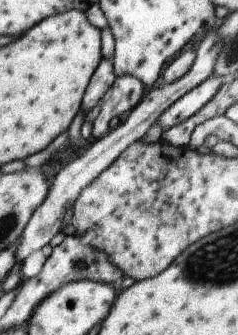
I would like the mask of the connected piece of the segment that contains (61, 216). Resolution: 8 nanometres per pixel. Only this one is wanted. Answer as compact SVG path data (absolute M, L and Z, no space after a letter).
M218 28L215 31L211 31L200 42L196 52L196 62L181 80L149 91L144 96L144 99L122 119L118 127L111 130L103 138L97 139L89 148L87 147L83 152L79 153L77 159L72 160L52 174L48 198L37 208L36 214L32 216L27 228L23 230L23 234L19 238L21 242L19 242L16 254L18 264L21 264L22 260L25 260L27 256L31 256L33 252L45 248L59 232L62 232L61 228L64 228L63 222L65 222L67 210L76 203L76 200L85 188L93 184L95 179L99 178L133 143L141 141L148 133L148 130L158 122L160 116L167 109L171 108L179 99L183 98L194 88L203 84L209 77L213 76L218 54L222 49L218 44L220 40Z

